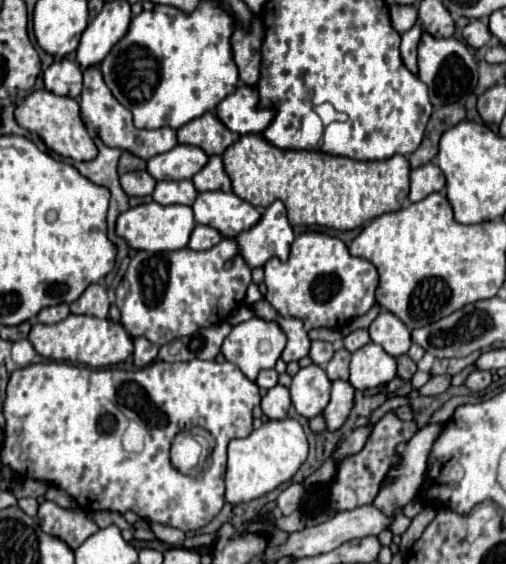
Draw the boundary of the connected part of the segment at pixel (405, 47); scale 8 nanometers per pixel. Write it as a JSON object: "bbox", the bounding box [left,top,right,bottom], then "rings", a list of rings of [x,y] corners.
{"bbox":[400,23,422,73],"rings":[[[416,23],[410,31],[402,33],[402,43],[400,43],[400,55],[402,55],[402,61],[404,65],[416,73],[418,67],[416,67],[416,47],[418,47],[418,41],[420,41],[420,35],[422,35],[422,29],[420,29],[420,23]]]}

